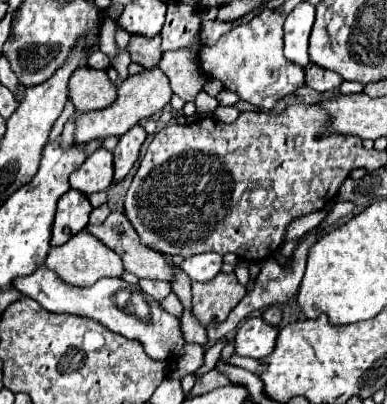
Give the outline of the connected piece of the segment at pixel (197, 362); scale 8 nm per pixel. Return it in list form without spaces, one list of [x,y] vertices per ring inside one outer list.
[[[185,344],[179,354],[179,366],[173,366],[169,378],[181,380],[187,374],[193,374],[203,364],[203,348],[199,344]]]

